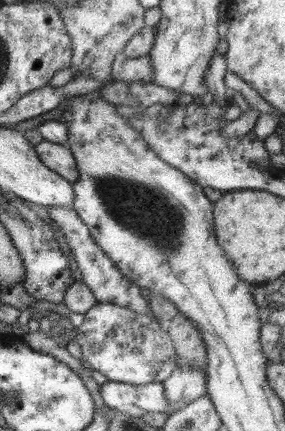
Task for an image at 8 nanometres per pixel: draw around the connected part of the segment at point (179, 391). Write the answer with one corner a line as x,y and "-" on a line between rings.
179,366
163,382
169,410
176,412
207,392
205,370
193,368
182,370

